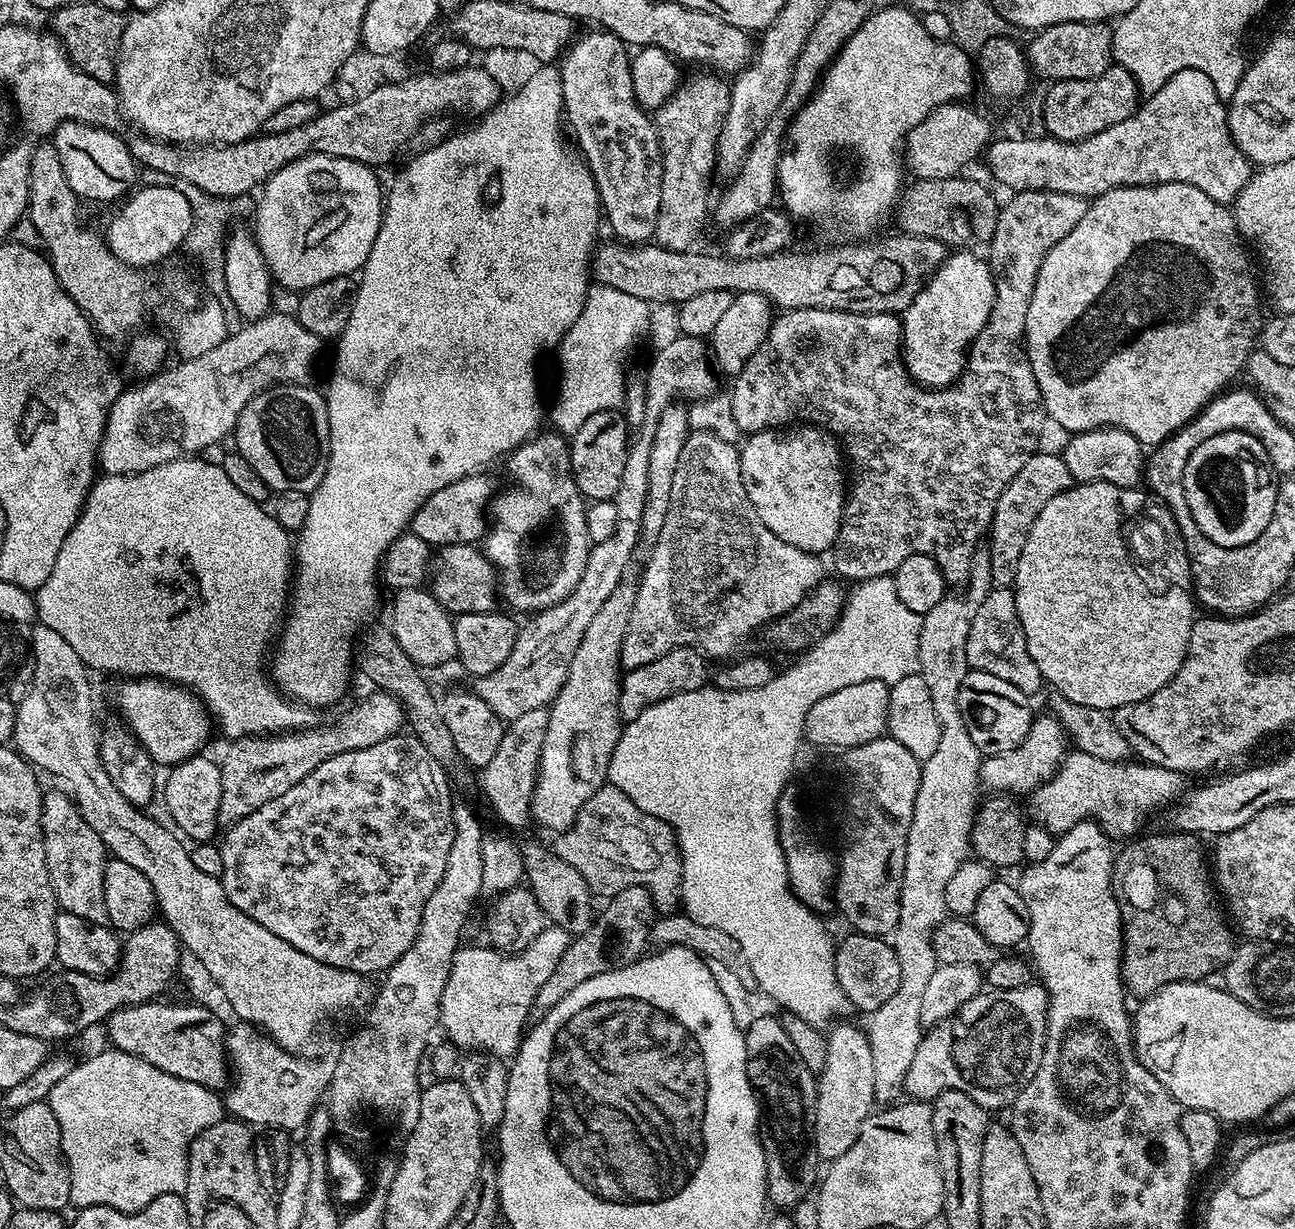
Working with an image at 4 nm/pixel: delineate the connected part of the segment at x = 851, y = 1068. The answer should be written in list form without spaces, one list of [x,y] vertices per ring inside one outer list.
[[[852,1024],[835,1028],[827,1033],[826,1066],[819,1072],[816,1081],[816,1109],[812,1123],[816,1154],[824,1162],[842,1158],[842,1154],[846,1154],[854,1142],[858,1142],[858,1134],[862,1134],[862,1126],[873,1111],[876,1100],[874,1062],[870,1058],[867,1031]]]

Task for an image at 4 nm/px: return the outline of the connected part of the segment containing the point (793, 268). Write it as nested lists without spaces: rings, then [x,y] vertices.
[[[895,234],[896,236],[888,236],[885,240],[880,240],[877,244],[868,244],[872,242],[840,242],[835,246],[837,248],[824,248],[821,252],[796,252],[797,250],[785,250],[775,252],[772,256],[763,256],[762,258],[734,258],[727,254],[719,254],[720,256],[711,256],[708,252],[696,252],[697,250],[689,250],[687,252],[675,252],[674,250],[666,250],[661,248],[655,242],[646,244],[625,244],[623,242],[611,242],[612,244],[601,243],[599,247],[593,251],[592,263],[590,265],[590,276],[596,284],[605,284],[606,286],[614,286],[614,290],[622,290],[622,294],[631,294],[634,298],[642,298],[657,304],[673,304],[679,306],[684,301],[694,298],[694,294],[706,294],[710,290],[726,290],[730,293],[753,292],[754,294],[762,294],[768,301],[771,301],[777,309],[787,310],[793,308],[825,308],[830,311],[846,311],[846,312],[895,312],[903,314],[910,306],[910,302],[914,302],[914,298],[924,289],[924,285],[928,283],[928,279],[936,273],[941,266],[944,265],[946,259],[946,245],[938,242],[934,238],[922,238],[921,236],[906,236],[903,234]]]

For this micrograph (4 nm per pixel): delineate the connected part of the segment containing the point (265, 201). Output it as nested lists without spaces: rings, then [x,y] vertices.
[[[314,154],[282,166],[262,185],[254,235],[279,287],[299,294],[318,282],[352,276],[363,269],[370,246],[378,238],[386,203],[380,180],[372,172],[369,165],[350,158]]]

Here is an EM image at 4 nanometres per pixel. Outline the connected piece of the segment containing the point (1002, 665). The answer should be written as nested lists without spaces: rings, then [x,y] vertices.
[[[993,587],[986,594],[986,598],[978,606],[974,618],[970,622],[970,634],[966,638],[966,658],[969,669],[994,674],[994,678],[1002,678],[1010,682],[1010,686],[1018,686],[1029,698],[1035,697],[1035,692],[1040,687],[1045,687],[1044,675],[1038,670],[1038,662],[1030,658],[1030,650],[1026,646],[1026,634],[1022,630],[1022,622],[1018,618],[1018,606],[1016,605],[1016,594],[1012,588]]]

